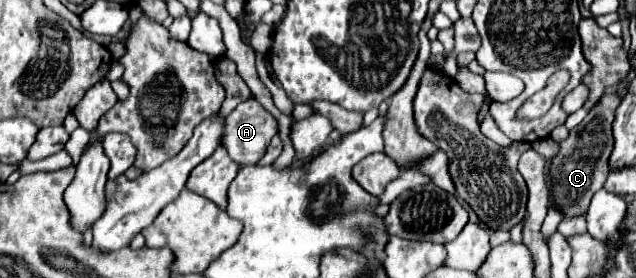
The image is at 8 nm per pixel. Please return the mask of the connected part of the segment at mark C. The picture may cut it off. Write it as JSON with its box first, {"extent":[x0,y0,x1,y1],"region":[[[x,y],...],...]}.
{"extent":[550,94,620,218],"region":[[[604,94],[602,102],[596,108],[592,108],[590,114],[574,130],[570,130],[570,136],[558,142],[558,154],[550,162],[550,180],[552,180],[550,202],[564,214],[564,218],[586,214],[594,192],[600,190],[606,182],[606,176],[610,172],[608,158],[614,146],[612,122],[618,104],[620,104],[618,94]]]}

